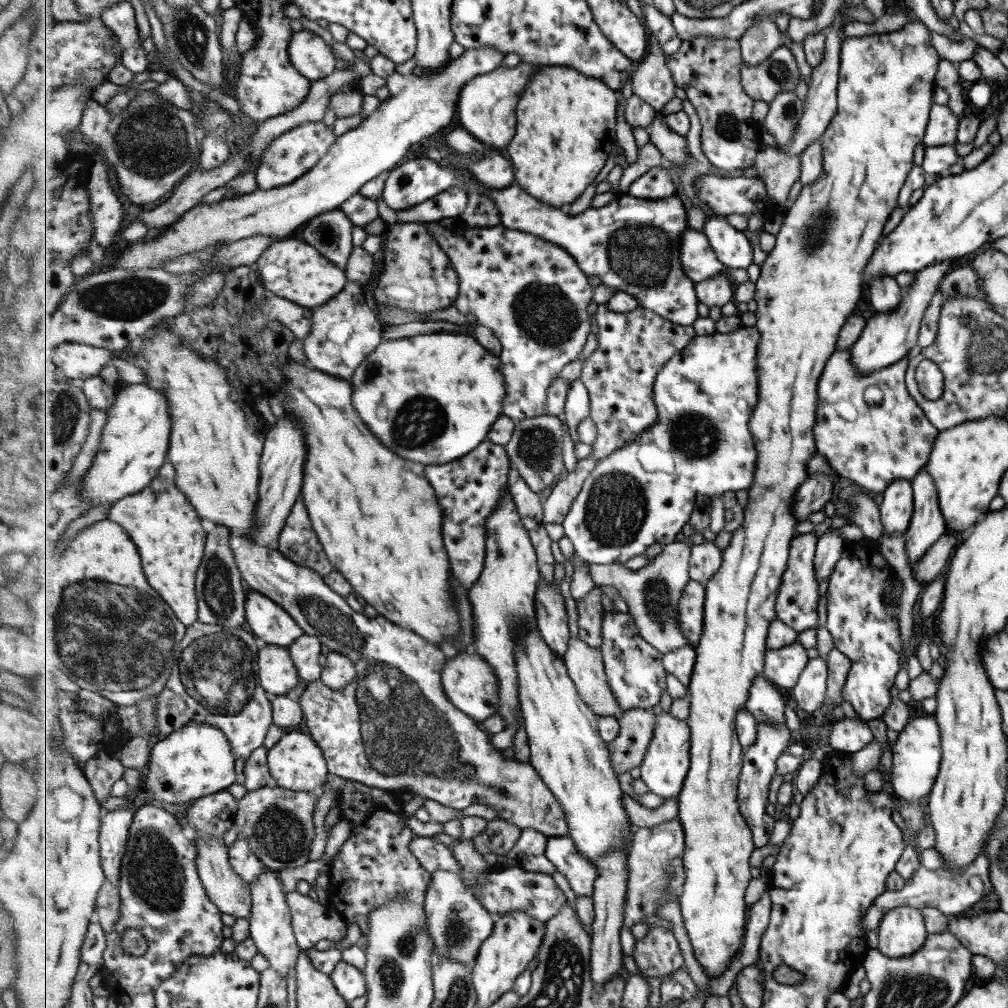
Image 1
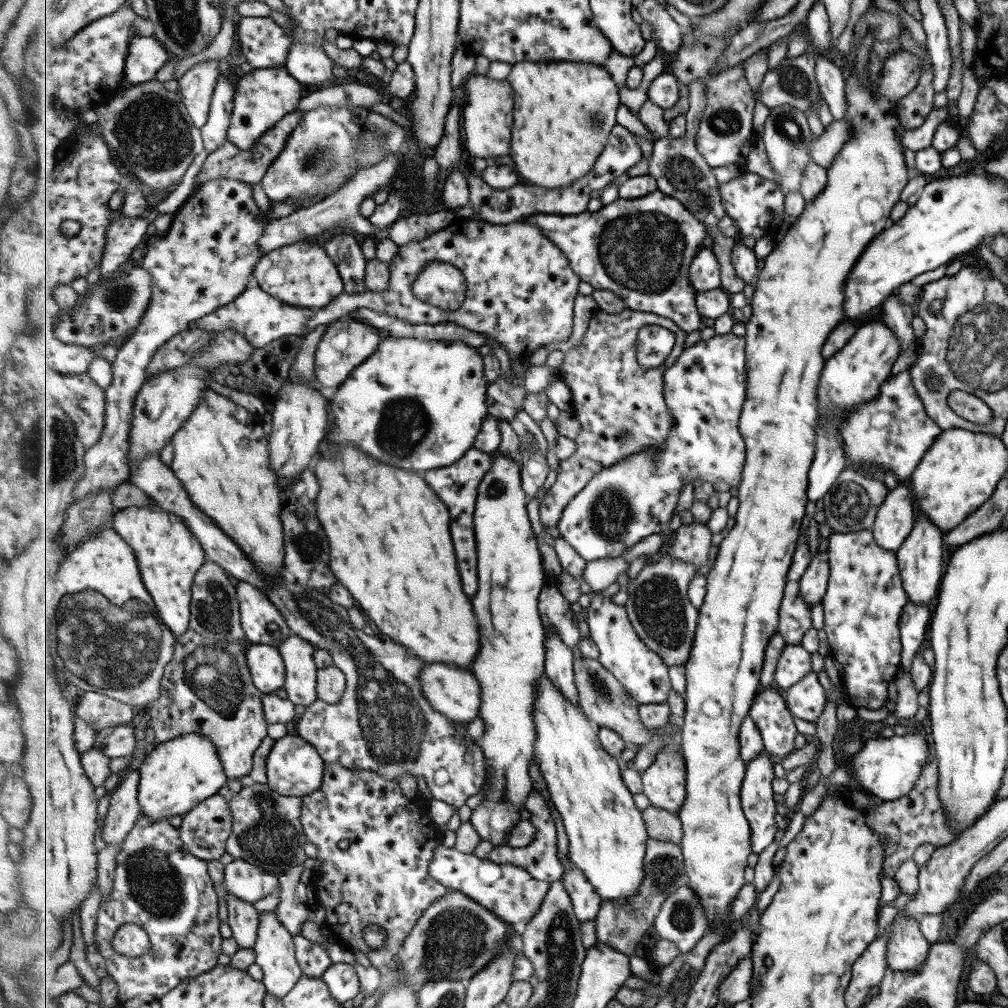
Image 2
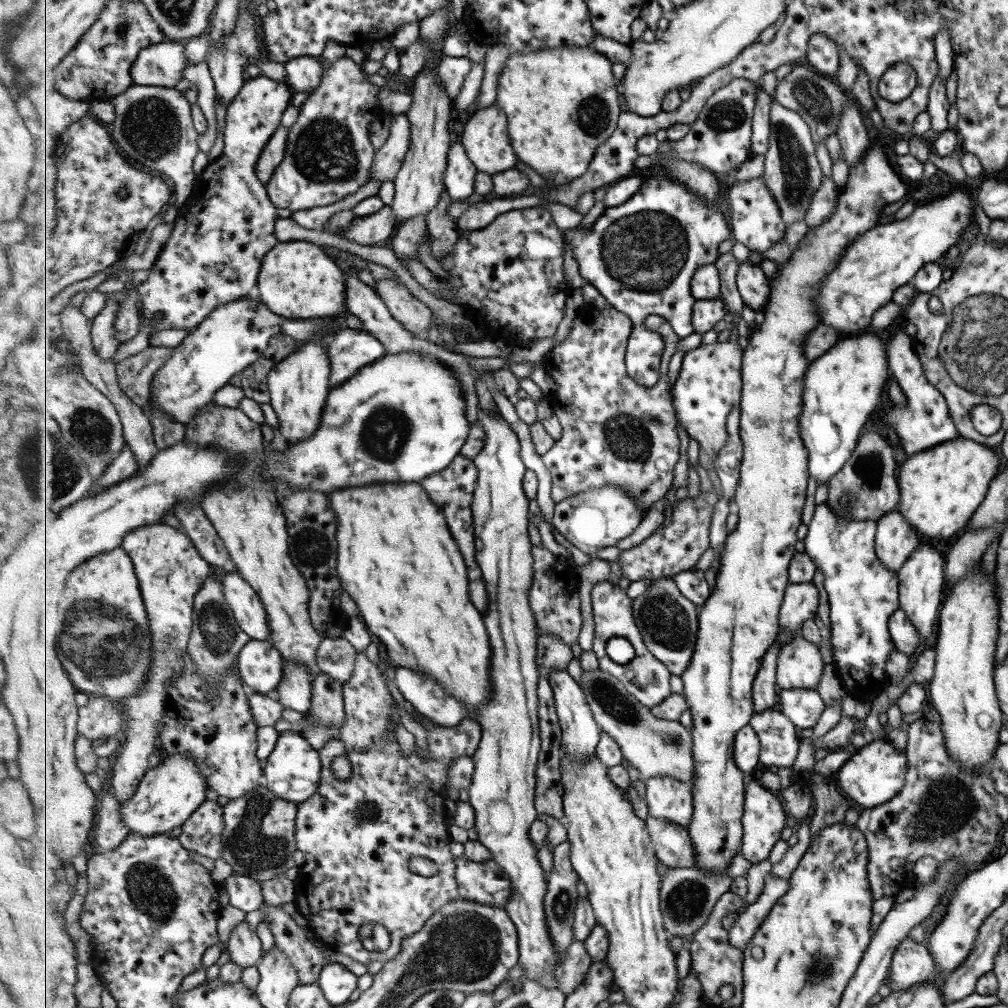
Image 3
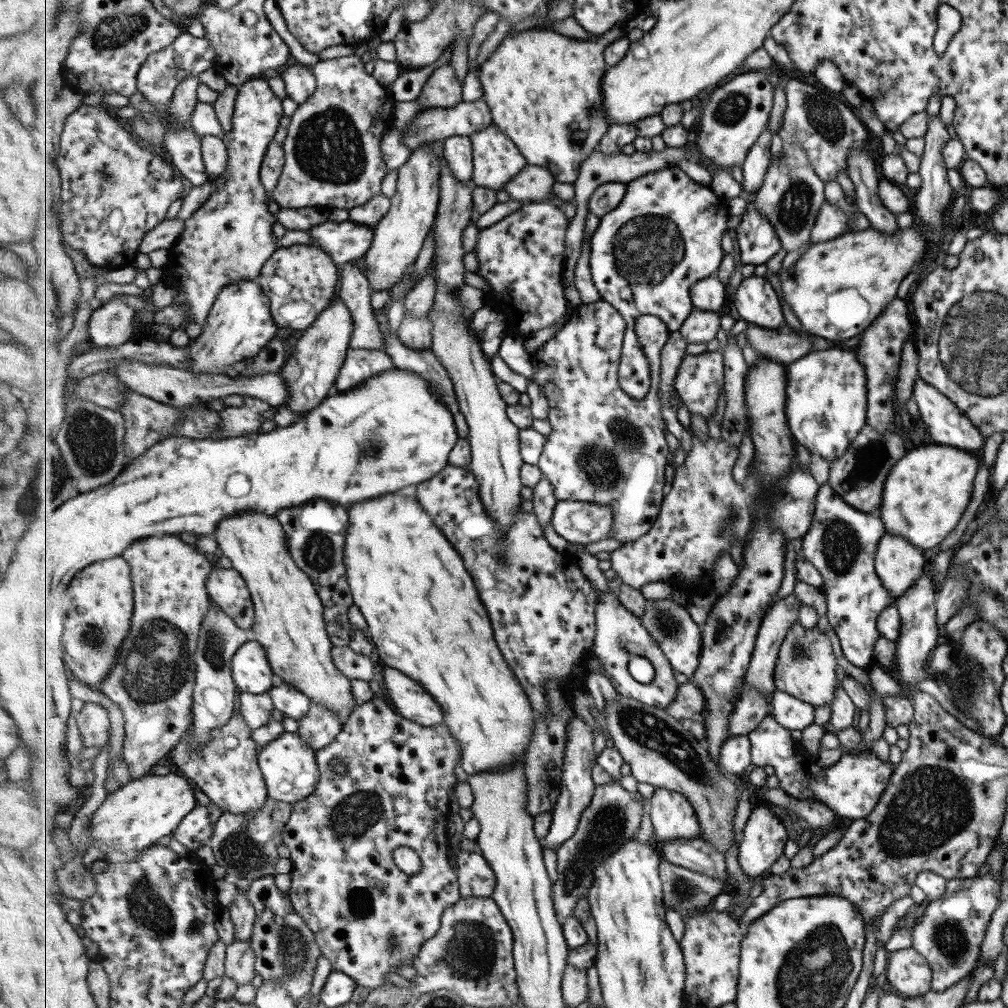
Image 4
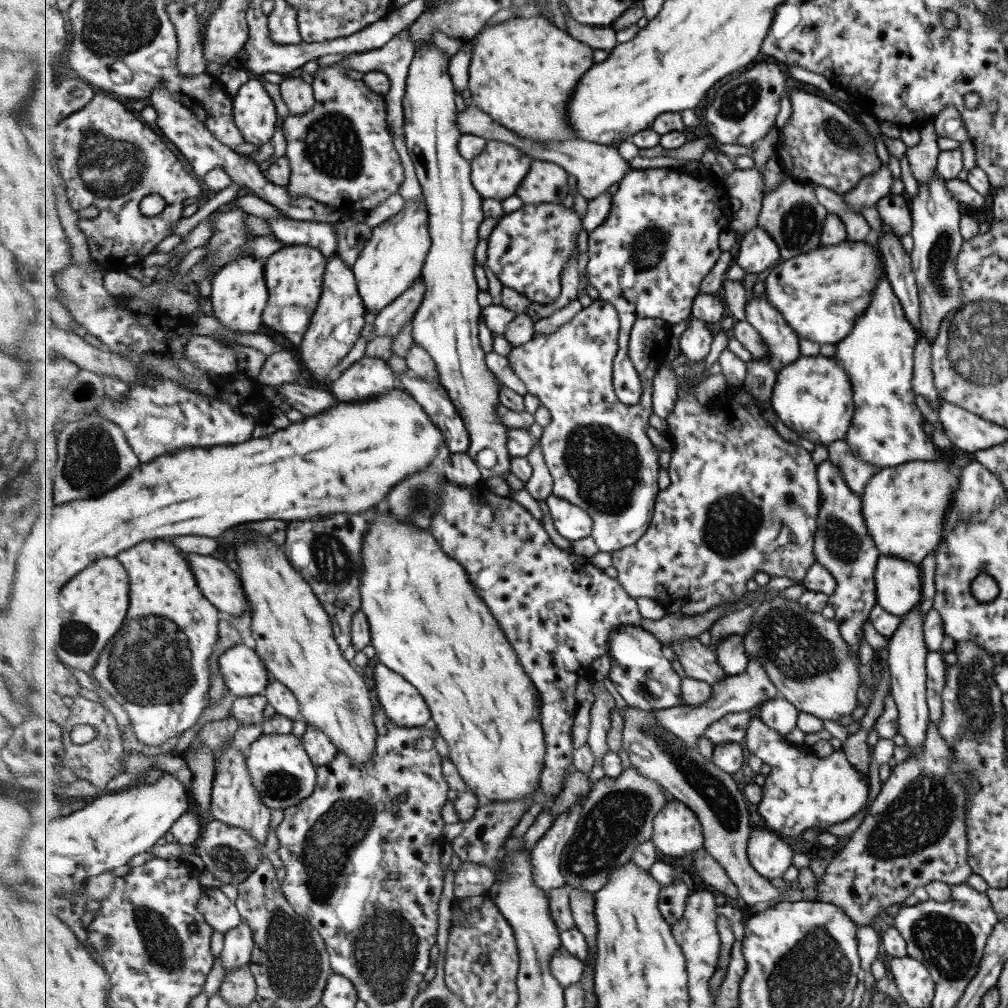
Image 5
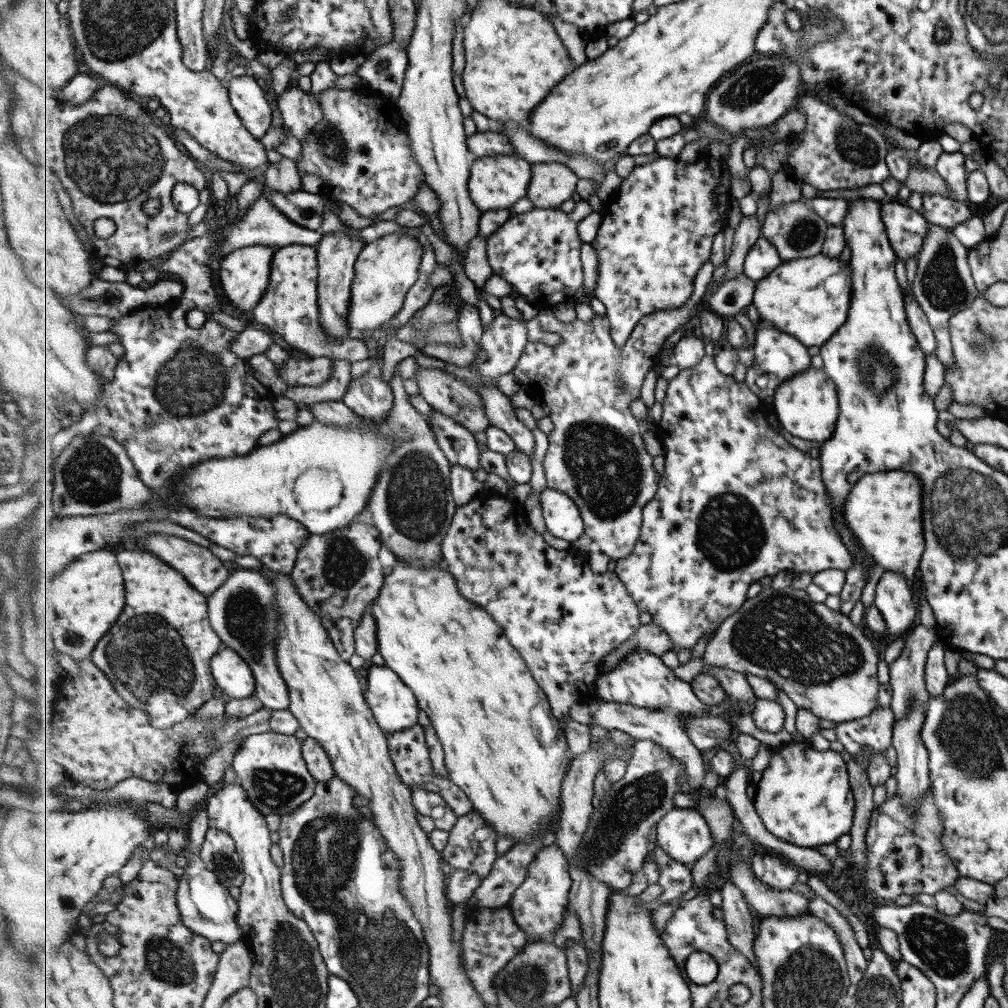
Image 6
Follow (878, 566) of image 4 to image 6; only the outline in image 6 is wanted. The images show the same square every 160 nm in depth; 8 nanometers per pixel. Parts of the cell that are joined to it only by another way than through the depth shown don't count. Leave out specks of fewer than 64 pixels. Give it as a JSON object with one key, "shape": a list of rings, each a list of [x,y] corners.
{"shape":[[[883,571],[876,583],[872,605],[884,618],[885,634],[907,635],[915,626],[917,609],[910,584],[902,574]]]}

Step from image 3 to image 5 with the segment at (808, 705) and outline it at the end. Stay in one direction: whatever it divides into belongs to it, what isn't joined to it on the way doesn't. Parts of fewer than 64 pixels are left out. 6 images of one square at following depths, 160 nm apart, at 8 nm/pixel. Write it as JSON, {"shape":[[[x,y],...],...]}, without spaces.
{"shape":[[[780,696],[762,704],[759,718],[773,730],[787,735],[798,728],[800,710],[793,703]]]}

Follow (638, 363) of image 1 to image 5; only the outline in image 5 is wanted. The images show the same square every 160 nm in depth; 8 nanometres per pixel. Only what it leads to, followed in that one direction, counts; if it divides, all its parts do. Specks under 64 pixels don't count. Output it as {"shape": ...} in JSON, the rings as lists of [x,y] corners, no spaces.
{"shape":[[[599,298],[593,301],[588,307],[580,310],[569,322],[562,325],[557,331],[547,334],[538,334],[531,340],[527,345],[519,346],[514,348],[511,357],[508,358],[509,365],[519,379],[525,384],[529,393],[539,397],[551,414],[552,421],[549,426],[543,428],[543,433],[539,439],[544,459],[550,468],[551,474],[554,478],[553,492],[555,496],[559,498],[565,498],[569,502],[575,503],[577,506],[583,507],[588,510],[593,516],[595,521],[594,532],[592,532],[592,538],[596,543],[599,550],[603,552],[614,553],[615,551],[625,549],[628,546],[634,545],[636,542],[642,540],[642,536],[650,529],[650,524],[654,520],[656,500],[658,500],[659,490],[659,472],[661,472],[661,466],[659,465],[659,449],[655,447],[655,444],[651,442],[647,430],[649,430],[649,420],[651,420],[651,414],[654,413],[654,402],[653,402],[653,391],[654,391],[654,380],[661,364],[665,362],[665,356],[669,352],[669,327],[670,323],[664,321],[662,318],[642,318],[634,324],[632,330],[632,336],[630,337],[630,350],[629,356],[633,359],[634,365],[640,372],[642,383],[644,386],[644,393],[639,404],[628,405],[620,400],[616,390],[614,389],[614,360],[618,357],[619,351],[619,333],[622,326],[620,314],[616,309],[616,306],[609,301],[604,301]]]}

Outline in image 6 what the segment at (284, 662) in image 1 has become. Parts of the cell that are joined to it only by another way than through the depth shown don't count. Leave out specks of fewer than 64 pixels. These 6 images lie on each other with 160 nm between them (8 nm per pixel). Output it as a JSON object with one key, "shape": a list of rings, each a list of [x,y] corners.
{"shape":[[[224,648],[212,658],[211,672],[225,699],[250,698],[256,681],[251,665],[236,651]]]}

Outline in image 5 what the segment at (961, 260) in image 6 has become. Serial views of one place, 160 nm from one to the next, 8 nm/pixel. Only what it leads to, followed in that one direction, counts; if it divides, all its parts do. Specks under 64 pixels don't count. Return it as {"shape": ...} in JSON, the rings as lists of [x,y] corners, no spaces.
{"shape":[[[936,170],[926,185],[918,185],[917,194],[909,203],[912,221],[909,235],[913,239],[913,250],[909,256],[919,301],[918,321],[922,336],[931,344],[941,318],[960,304],[961,287],[955,275],[954,263],[964,242],[958,232],[962,215],[958,210],[959,202],[945,188],[944,180]]]}

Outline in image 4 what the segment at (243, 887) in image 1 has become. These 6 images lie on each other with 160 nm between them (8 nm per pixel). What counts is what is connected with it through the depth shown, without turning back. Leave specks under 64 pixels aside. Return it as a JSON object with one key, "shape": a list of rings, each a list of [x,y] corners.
{"shape":[[[236,938],[226,947],[225,976],[237,981],[238,988],[259,979],[255,963],[256,954],[252,941]]]}

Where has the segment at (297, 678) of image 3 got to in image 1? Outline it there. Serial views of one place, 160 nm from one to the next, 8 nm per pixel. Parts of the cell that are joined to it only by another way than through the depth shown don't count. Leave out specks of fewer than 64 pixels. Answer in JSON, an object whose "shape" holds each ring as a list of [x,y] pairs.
{"shape":[[[305,633],[288,649],[303,682],[309,684],[322,678],[324,666],[320,663],[320,658],[327,649],[323,646],[321,639]]]}

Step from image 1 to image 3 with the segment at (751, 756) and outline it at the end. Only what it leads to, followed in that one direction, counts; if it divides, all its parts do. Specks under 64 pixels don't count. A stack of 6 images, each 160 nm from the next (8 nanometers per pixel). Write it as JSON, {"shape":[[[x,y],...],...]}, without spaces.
{"shape":[[[756,773],[753,774],[753,779],[746,784],[746,808],[743,817],[743,840],[741,854],[750,860],[752,864],[757,864],[763,862],[765,859],[769,858],[771,850],[775,848],[775,844],[779,842],[782,838],[783,828],[787,826],[787,819],[785,818],[785,810],[783,810],[783,805],[785,804],[783,800],[777,798],[775,794],[771,794],[769,790],[765,790],[754,777],[757,776]]]}

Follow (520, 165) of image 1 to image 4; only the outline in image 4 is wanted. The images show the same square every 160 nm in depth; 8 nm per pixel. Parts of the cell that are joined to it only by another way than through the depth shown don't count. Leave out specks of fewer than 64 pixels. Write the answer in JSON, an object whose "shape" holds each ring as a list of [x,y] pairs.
{"shape":[[[640,14],[629,22],[620,22],[596,41],[573,39],[551,29],[531,28],[508,37],[492,53],[490,59],[477,70],[483,88],[483,98],[492,110],[493,122],[515,141],[529,165],[558,167],[557,180],[574,183],[582,172],[582,164],[590,158],[610,129],[604,103],[604,76],[609,69],[605,63],[605,48],[615,40],[641,28],[648,14]]]}

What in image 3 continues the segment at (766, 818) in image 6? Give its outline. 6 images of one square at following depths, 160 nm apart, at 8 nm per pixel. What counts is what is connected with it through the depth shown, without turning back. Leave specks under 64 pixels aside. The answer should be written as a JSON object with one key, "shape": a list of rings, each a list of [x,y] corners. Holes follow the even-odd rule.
{"shape":[[[778,707],[769,708],[763,714],[754,714],[750,726],[761,741],[762,769],[771,765],[777,768],[793,767],[801,738],[797,726]],[[886,739],[874,740],[859,748],[834,775],[841,792],[853,804],[868,809],[883,804],[901,790],[904,783],[907,760],[901,750],[895,750]]]}

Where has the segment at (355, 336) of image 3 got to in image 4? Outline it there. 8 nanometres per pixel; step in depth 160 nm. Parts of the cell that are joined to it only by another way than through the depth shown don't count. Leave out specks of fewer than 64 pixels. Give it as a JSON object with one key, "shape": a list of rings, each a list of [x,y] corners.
{"shape":[[[351,348],[336,381],[335,391],[354,389],[368,378],[386,373],[395,367],[393,359],[385,351]]]}

